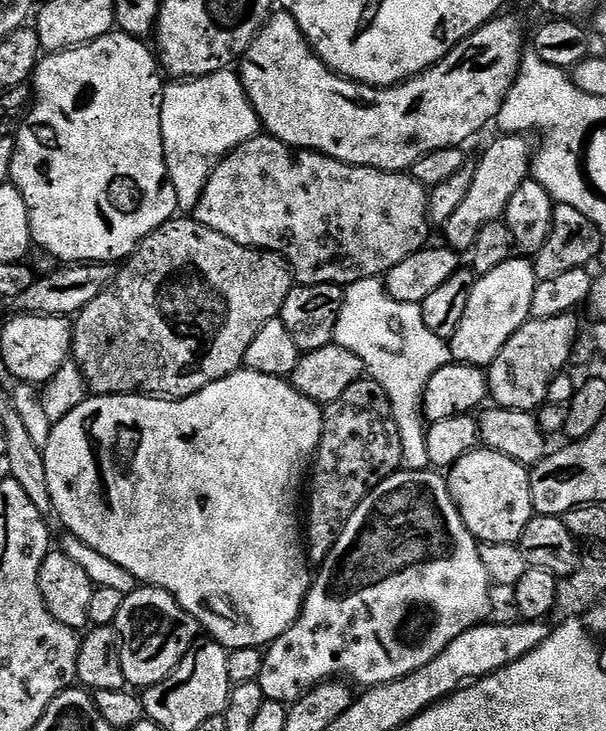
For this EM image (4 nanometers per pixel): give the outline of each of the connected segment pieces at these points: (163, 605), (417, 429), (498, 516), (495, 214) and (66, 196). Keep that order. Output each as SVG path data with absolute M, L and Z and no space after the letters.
M138 586L125 595L114 627L120 641L124 683L136 690L153 688L165 680L198 640L195 618L166 590L151 586Z
M376 278L359 280L347 285L344 293L344 305L340 311L338 322L334 326L332 338L335 344L350 350L364 363L367 375L378 381L382 390L388 395L388 401L396 421L396 429L400 435L403 467L410 472L425 471L429 467L429 462L424 442L426 424L422 419L422 401L426 382L430 382L432 375L442 365L449 363L449 345L442 338L430 334L430 330L426 330L426 322L422 322L422 310L419 304L394 302L394 298L390 298L384 291L383 283Z
M483 446L473 448L447 469L448 493L460 511L462 522L480 544L498 542L519 545L522 530L526 530L534 515L529 475L525 465Z
M500 134L497 137L497 140L485 150L480 164L475 165L476 173L474 182L470 182L470 194L466 194L466 198L462 202L462 206L458 206L454 218L450 218L450 221L443 225L442 232L448 239L445 240L447 247L457 254L462 254L467 248L474 246L482 226L503 217L514 190L518 190L518 186L522 186L522 182L529 179L530 148L528 152L528 144L524 141L527 139L523 135Z
M113 30L94 42L83 44L81 48L67 48L64 52L45 55L36 65L34 99L16 133L16 153L12 155L10 180L16 185L26 202L35 247L45 248L50 255L57 256L65 265L119 265L128 260L152 231L158 230L160 226L177 215L176 195L174 186L168 181L168 167L162 142L162 98L166 80L153 49L149 45L147 48L144 44L147 43L139 36L128 36L124 32Z

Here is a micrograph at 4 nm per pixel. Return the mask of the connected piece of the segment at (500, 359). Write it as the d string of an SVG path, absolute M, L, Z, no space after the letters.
M570 312L554 318L538 318L537 320L530 318L508 339L506 346L502 346L502 350L494 358L494 362L486 368L488 394L495 407L535 413L547 401L550 382L554 382L554 378L569 367L572 347L577 336L581 335L582 328L575 320L576 318Z

